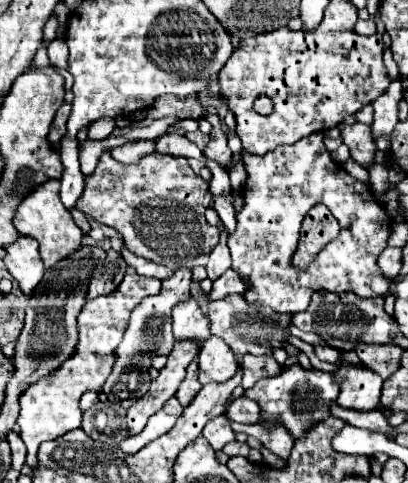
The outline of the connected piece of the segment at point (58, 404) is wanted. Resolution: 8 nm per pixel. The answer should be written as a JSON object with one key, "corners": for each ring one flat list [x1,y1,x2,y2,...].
{"corners":[[127,267,126,275,118,289,106,297,96,297,96,299,86,299,80,315,78,315,78,349,74,351,74,357,66,359,58,369,52,373,44,375,40,381,30,385,22,395,20,395,20,415,18,415,18,425,20,425,20,437,28,447,26,463,30,467,36,465,36,451,42,441,52,441,62,437,66,431,80,427,82,423,82,411,78,407,80,397,94,389,102,391,108,375,112,373,114,361,116,361,116,345,122,341,122,333,126,331,126,321,130,319,130,313,146,299,158,293,160,289,160,279,152,277,142,277,138,275,132,267]]}

